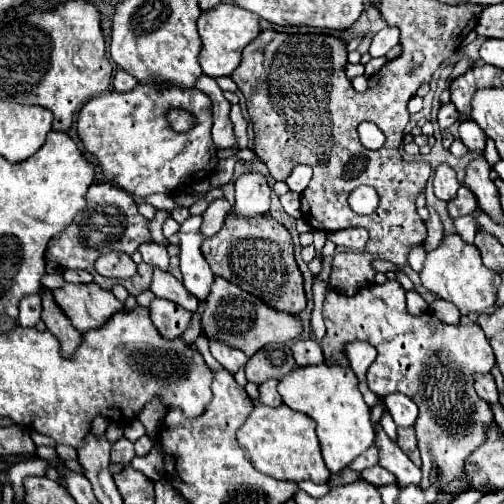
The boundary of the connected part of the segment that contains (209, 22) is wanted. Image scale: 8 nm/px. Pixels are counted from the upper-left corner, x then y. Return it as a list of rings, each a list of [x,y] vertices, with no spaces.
[[[222,4],[214,6],[212,10],[206,10],[200,14],[198,18],[198,32],[202,38],[202,50],[200,50],[200,66],[204,70],[204,74],[218,78],[218,76],[230,76],[242,58],[242,50],[248,46],[248,42],[252,42],[258,32],[258,16],[254,16],[252,12],[236,6],[236,4]]]

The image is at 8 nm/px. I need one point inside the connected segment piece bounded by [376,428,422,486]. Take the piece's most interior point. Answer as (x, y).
(392, 458)

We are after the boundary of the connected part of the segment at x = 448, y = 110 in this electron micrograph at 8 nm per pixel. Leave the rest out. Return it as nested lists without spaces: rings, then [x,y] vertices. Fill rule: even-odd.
[[[448,102],[448,104],[442,104],[440,106],[440,110],[438,110],[438,124],[440,124],[440,128],[450,128],[456,120],[458,120],[458,110],[456,110],[456,106],[452,106],[452,102]]]

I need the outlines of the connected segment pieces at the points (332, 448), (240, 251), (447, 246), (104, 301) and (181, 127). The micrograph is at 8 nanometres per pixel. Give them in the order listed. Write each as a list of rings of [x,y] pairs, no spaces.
[[[328,364],[294,368],[288,376],[284,376],[280,380],[278,392],[280,392],[286,406],[290,406],[292,410],[304,412],[306,416],[310,416],[316,422],[316,434],[318,434],[318,440],[320,440],[322,456],[324,456],[324,462],[326,462],[326,466],[332,474],[344,470],[354,458],[358,458],[364,450],[368,450],[374,444],[374,428],[372,428],[372,422],[370,422],[370,408],[366,406],[360,390],[358,390],[358,380],[356,380],[356,376],[350,368],[328,366]]]
[[[228,216],[222,230],[208,238],[208,242],[204,240],[202,252],[214,276],[228,278],[232,284],[258,296],[268,306],[290,314],[298,314],[306,308],[304,278],[294,260],[292,236],[274,218],[254,216],[232,222],[232,216]]]
[[[448,234],[442,238],[440,246],[426,254],[422,272],[420,272],[422,286],[434,292],[438,298],[444,298],[460,310],[460,314],[470,312],[484,312],[490,310],[496,302],[496,290],[500,284],[500,276],[488,268],[484,268],[480,260],[480,252],[474,244],[466,244],[460,234]]]
[[[96,282],[64,284],[54,290],[54,298],[78,332],[100,328],[116,310],[124,308],[124,302],[120,302],[112,290],[106,290]]]
[[[178,108],[168,110],[166,120],[170,122],[174,132],[188,132],[188,130],[192,130],[196,126],[196,116],[186,112],[186,110],[178,110]]]

